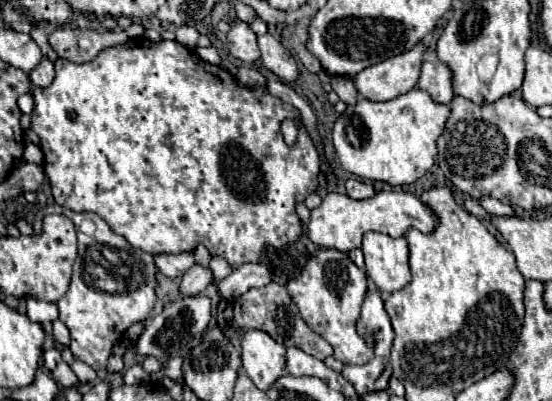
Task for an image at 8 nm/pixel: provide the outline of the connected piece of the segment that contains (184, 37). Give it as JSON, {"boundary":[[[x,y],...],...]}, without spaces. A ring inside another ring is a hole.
{"boundary":[[[179,27],[177,31],[175,31],[175,35],[177,35],[177,41],[181,43],[181,45],[185,45],[187,49],[195,49],[197,47],[197,39],[199,39],[199,31],[195,29],[195,27]]]}

